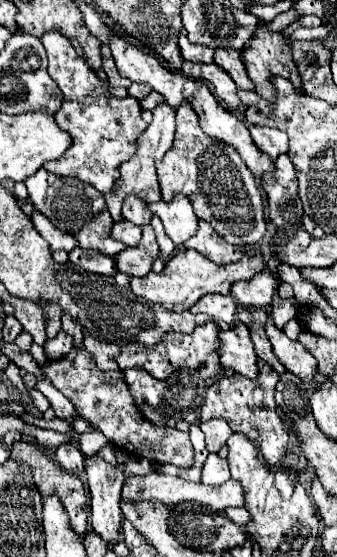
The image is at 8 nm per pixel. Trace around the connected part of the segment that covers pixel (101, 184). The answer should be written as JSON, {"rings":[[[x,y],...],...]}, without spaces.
{"rings":[[[44,32],[40,42],[48,56],[48,74],[64,96],[54,118],[60,128],[72,136],[72,146],[58,160],[44,164],[44,168],[56,176],[74,176],[100,192],[110,192],[118,180],[118,166],[134,156],[136,140],[146,130],[140,102],[132,96],[112,96],[84,58],[74,50],[72,42],[60,32]]]}

